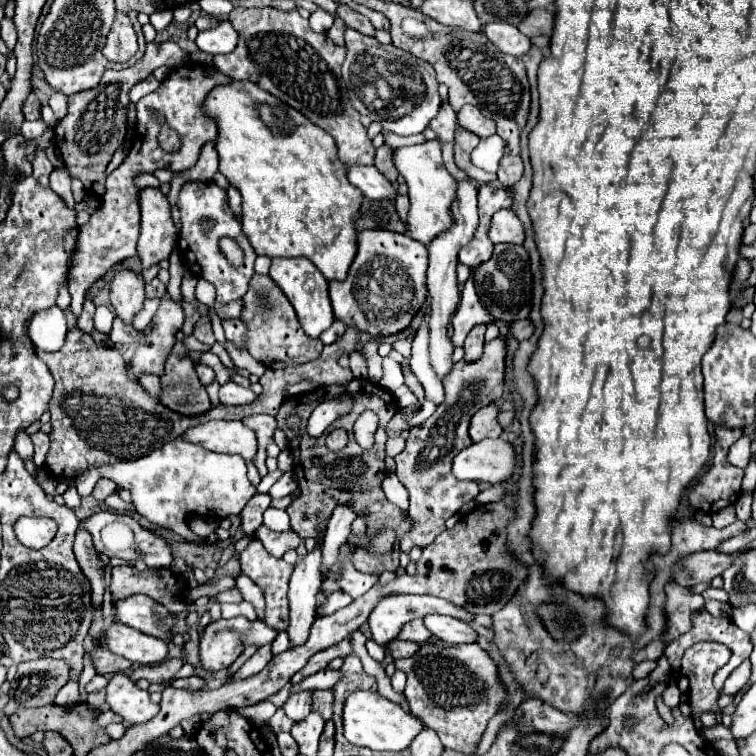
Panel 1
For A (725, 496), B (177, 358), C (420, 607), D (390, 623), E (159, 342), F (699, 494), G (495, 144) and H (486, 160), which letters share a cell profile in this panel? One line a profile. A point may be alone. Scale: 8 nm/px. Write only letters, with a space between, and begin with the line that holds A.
A F
B
C D
E
G H

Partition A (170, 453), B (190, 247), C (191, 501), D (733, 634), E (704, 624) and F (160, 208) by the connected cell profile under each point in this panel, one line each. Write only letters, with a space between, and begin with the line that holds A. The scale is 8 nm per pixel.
A C
B
D E
F

